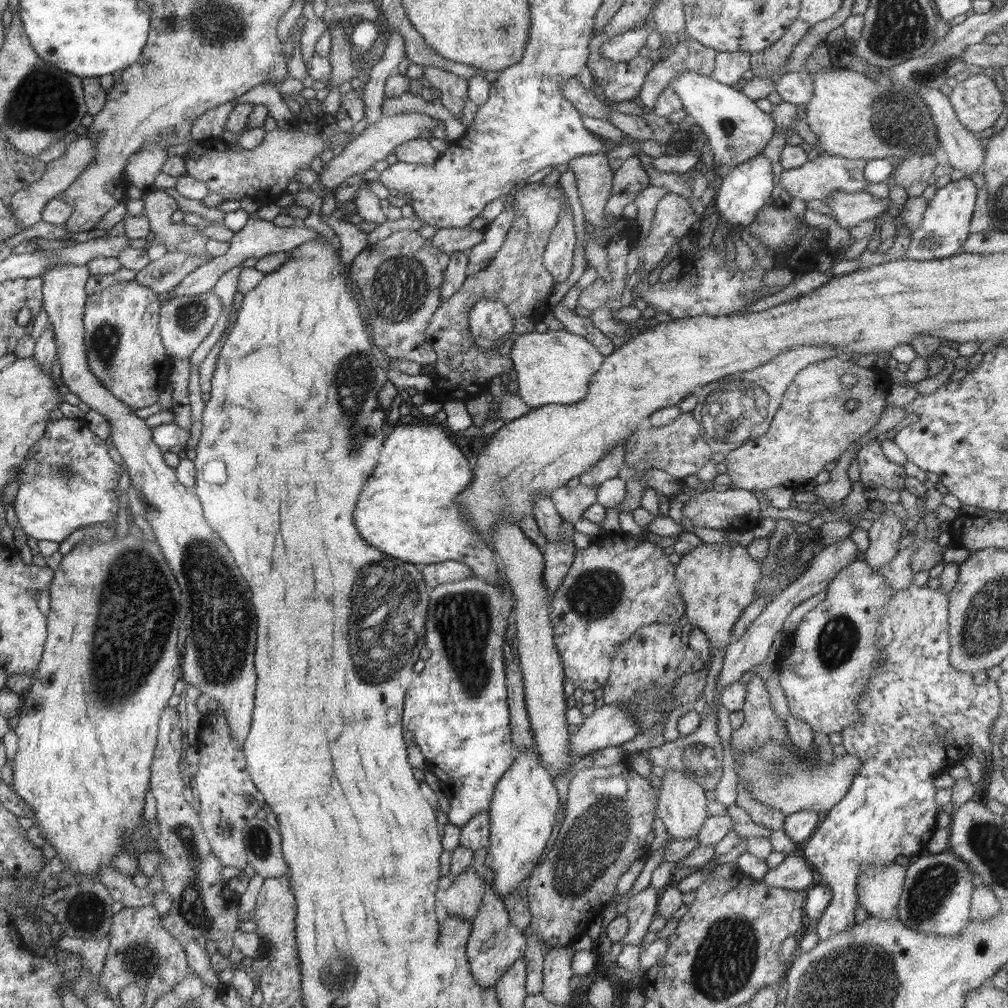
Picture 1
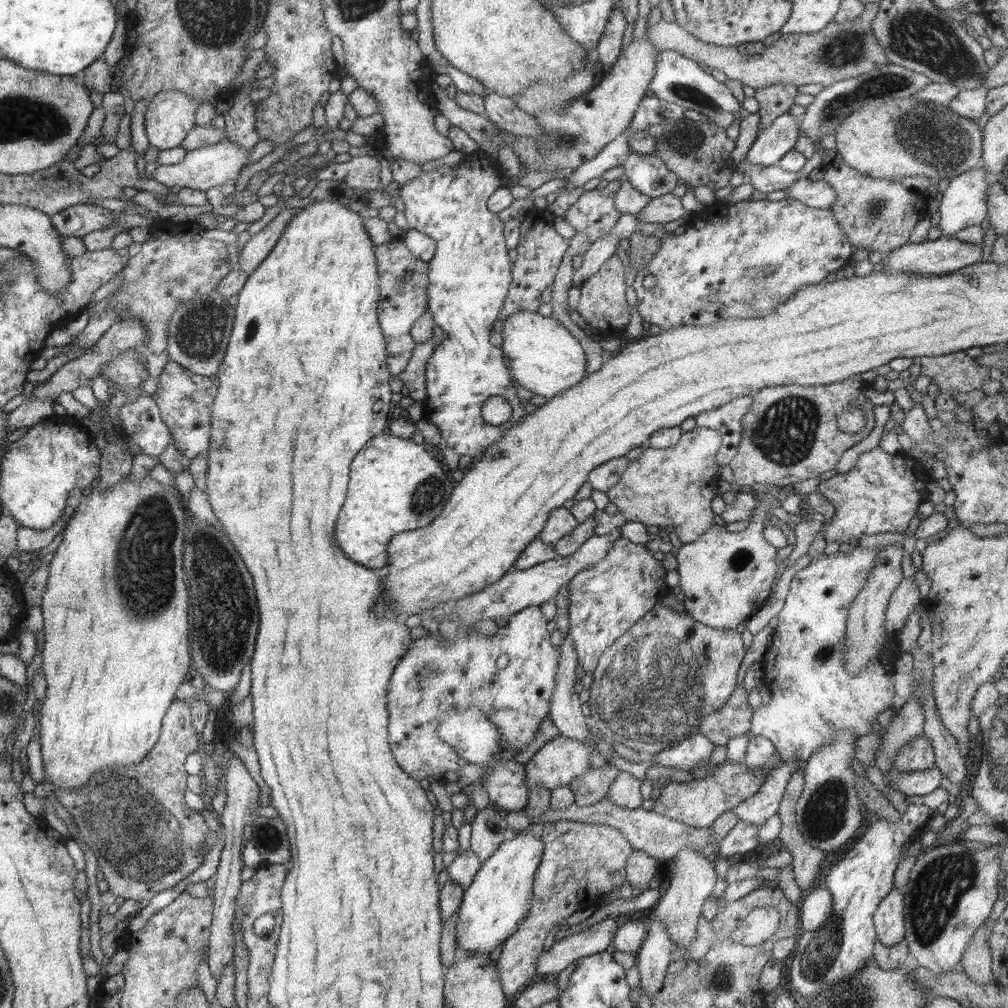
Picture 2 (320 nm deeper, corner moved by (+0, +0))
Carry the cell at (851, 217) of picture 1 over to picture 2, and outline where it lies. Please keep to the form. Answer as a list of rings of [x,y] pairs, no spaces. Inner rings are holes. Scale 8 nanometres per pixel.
[[[802,176],[786,187],[785,192],[806,206],[820,209],[830,209],[836,198],[834,189],[824,179],[814,181]]]

